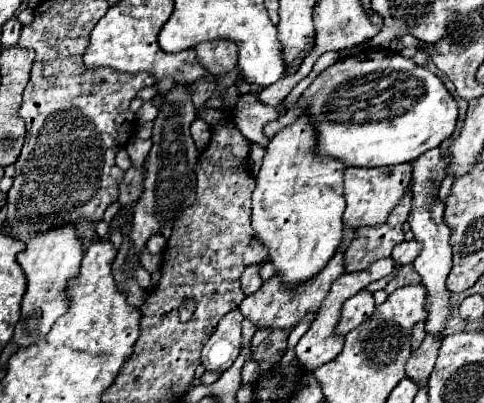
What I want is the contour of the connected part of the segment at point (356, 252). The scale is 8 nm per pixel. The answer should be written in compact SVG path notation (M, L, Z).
M408 189L408 193L404 193L404 197L400 199L400 205L396 205L396 209L392 209L392 213L388 215L388 221L384 221L384 225L378 225L372 229L364 227L364 229L356 231L352 243L348 245L348 249L344 253L348 273L364 271L374 261L378 261L382 257L390 257L394 245L404 241L402 223L408 217L410 207L412 207L412 191Z

